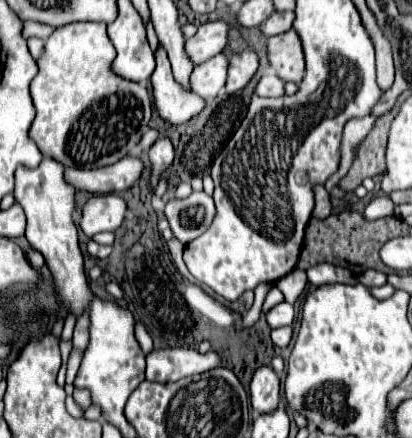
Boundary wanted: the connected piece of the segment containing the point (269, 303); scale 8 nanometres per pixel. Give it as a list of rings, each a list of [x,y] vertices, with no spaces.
[[[273,286],[273,288],[269,290],[269,294],[267,294],[267,298],[265,298],[263,312],[267,312],[269,308],[273,308],[273,306],[275,306],[275,304],[279,304],[279,302],[283,302],[283,294],[281,294],[281,290],[279,290],[277,286]]]

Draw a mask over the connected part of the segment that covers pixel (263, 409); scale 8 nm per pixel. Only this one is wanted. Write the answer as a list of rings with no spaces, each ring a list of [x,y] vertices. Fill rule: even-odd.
[[[261,366],[255,370],[251,380],[251,406],[259,414],[275,412],[279,406],[279,376],[271,366]]]

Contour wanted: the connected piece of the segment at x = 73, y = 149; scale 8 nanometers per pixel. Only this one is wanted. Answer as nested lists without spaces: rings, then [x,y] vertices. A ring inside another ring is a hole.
[[[77,22],[55,28],[45,40],[43,54],[37,58],[37,76],[31,80],[31,98],[35,120],[29,128],[29,138],[37,144],[43,156],[61,162],[67,168],[101,168],[129,156],[147,130],[153,104],[145,86],[123,80],[111,72],[115,48],[107,38],[107,26],[101,22]]]

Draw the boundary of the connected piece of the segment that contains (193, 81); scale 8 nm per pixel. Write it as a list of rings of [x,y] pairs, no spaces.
[[[217,54],[205,64],[193,68],[189,78],[189,88],[191,92],[199,94],[203,100],[211,100],[225,86],[225,78],[227,78],[227,56]]]

